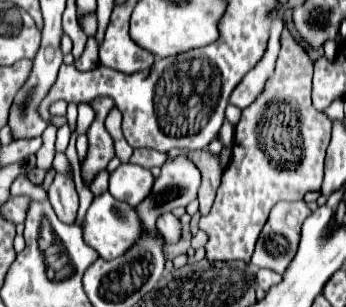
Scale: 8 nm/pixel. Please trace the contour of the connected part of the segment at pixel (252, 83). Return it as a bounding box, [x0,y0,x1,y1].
[230,23,282,109]

